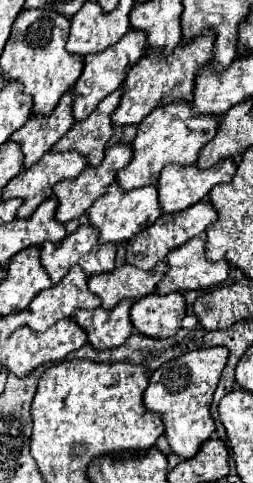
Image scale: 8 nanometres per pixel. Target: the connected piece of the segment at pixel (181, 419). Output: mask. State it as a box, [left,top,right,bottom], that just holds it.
[143,346,229,458]

